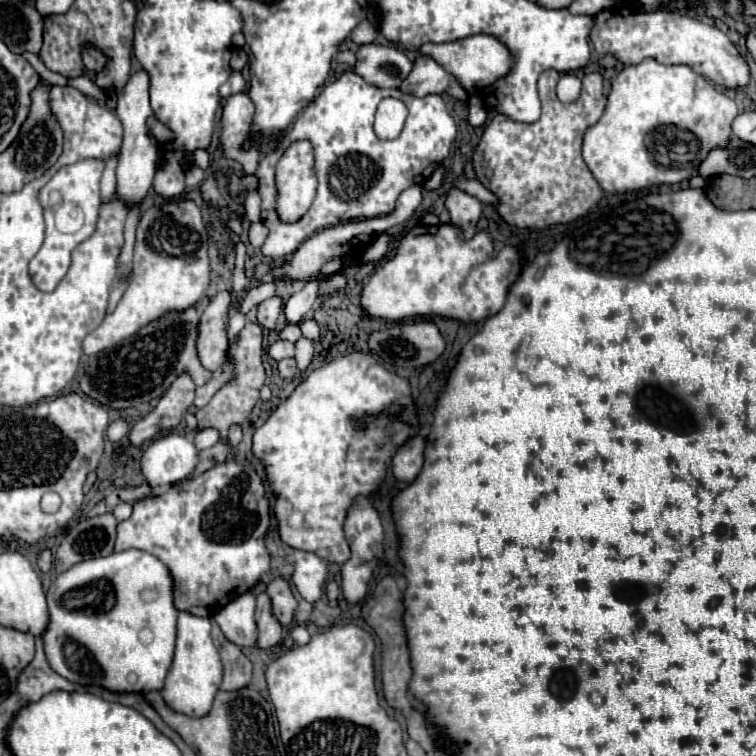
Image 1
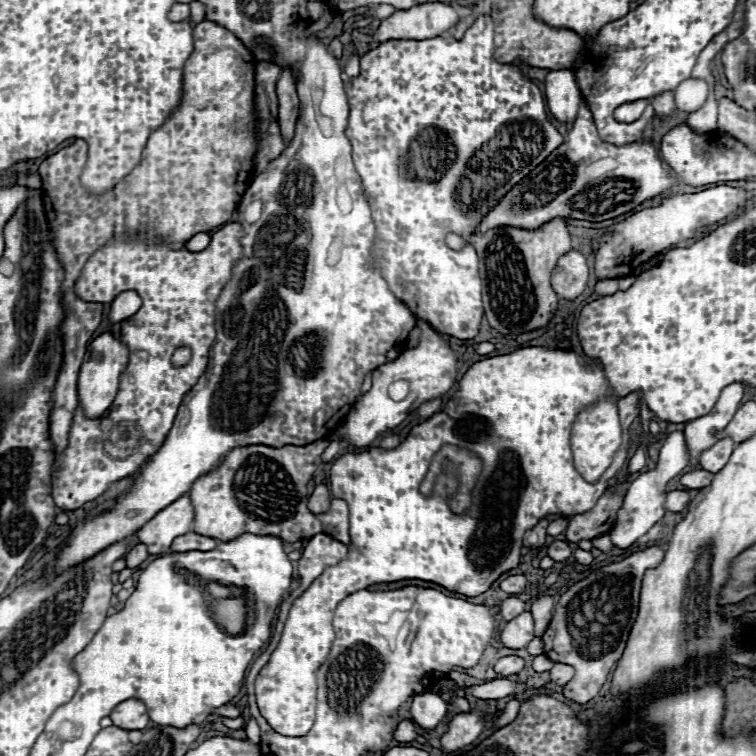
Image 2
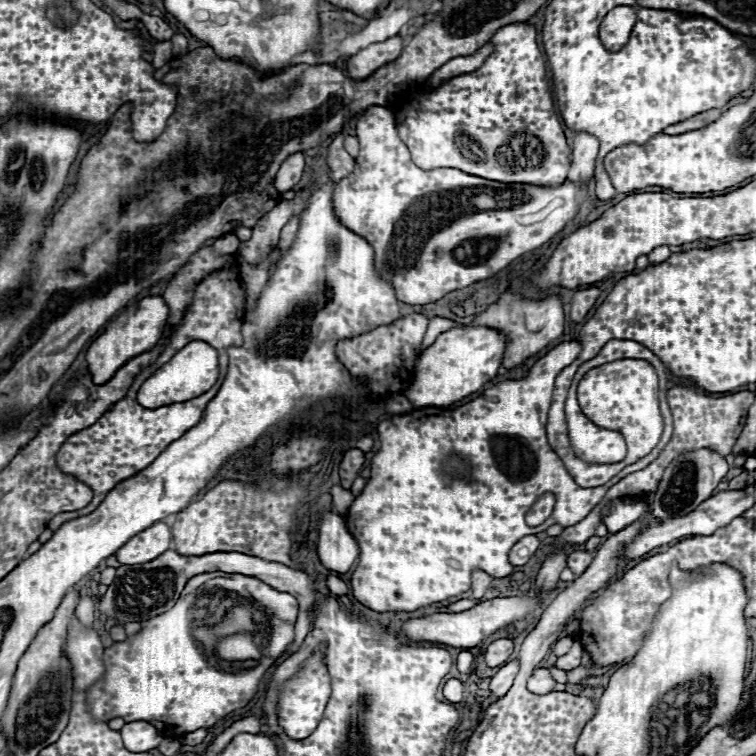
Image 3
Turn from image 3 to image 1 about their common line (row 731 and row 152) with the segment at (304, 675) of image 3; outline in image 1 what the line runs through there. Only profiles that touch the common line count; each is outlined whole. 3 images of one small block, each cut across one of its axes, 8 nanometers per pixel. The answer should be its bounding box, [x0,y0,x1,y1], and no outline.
[276,140,316,224]

